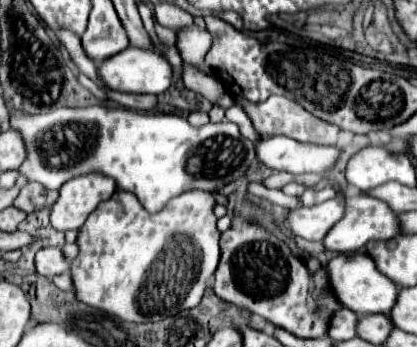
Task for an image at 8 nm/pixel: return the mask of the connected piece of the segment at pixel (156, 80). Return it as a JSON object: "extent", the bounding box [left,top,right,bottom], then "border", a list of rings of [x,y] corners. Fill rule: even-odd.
{"extent":[98,46,172,94],"border":[[[128,46],[126,50],[114,54],[112,58],[106,58],[98,64],[98,76],[102,78],[102,84],[108,90],[118,90],[118,92],[136,92],[136,94],[162,94],[170,88],[172,84],[172,68],[154,50],[144,50],[144,48],[134,48]]]}

